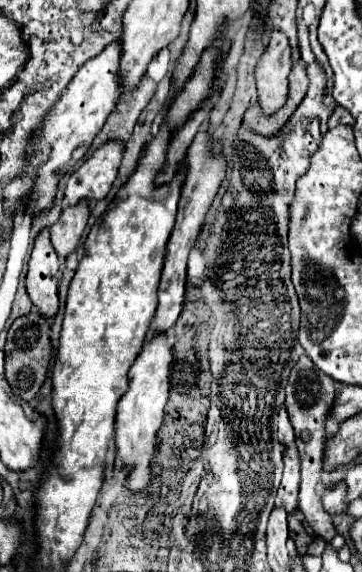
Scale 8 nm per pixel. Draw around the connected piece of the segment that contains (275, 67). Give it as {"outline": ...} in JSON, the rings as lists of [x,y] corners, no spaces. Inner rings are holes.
{"outline":[[[272,29],[270,43],[256,65],[258,97],[266,113],[274,113],[286,103],[290,67],[292,59],[288,37],[282,31]]]}

